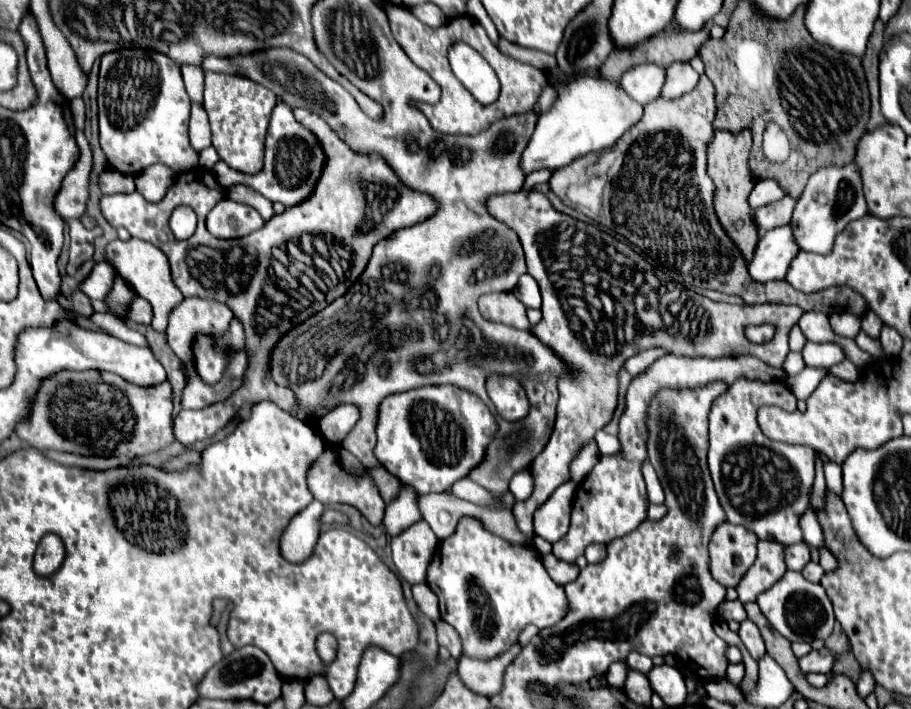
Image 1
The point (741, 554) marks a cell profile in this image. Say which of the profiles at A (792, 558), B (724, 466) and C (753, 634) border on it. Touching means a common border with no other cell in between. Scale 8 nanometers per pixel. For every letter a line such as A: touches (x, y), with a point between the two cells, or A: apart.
A: apart
B: touches (744, 527)
C: apart

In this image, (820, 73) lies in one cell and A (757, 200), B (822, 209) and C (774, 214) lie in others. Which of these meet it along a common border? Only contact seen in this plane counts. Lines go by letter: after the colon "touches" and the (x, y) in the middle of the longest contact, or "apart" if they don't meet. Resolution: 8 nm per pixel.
A: touches (776, 181)
B: touches (816, 172)
C: touches (790, 196)

